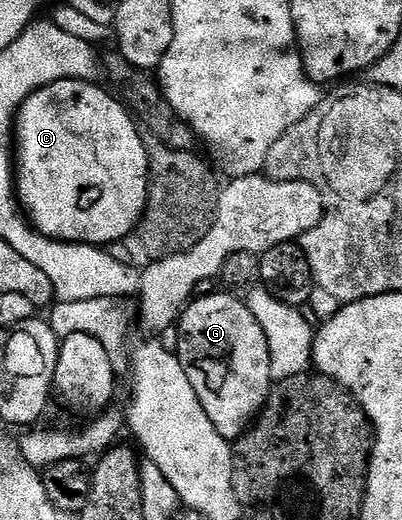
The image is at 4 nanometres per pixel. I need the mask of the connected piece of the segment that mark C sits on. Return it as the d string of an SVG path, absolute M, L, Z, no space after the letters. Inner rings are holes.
M57 80L32 93L18 110L16 117L16 195L19 205L36 231L53 240L69 244L93 244L110 246L122 240L130 231L139 227L150 196L150 153L148 144L142 141L143 133L127 105L117 95L109 96L97 83L89 80Z

